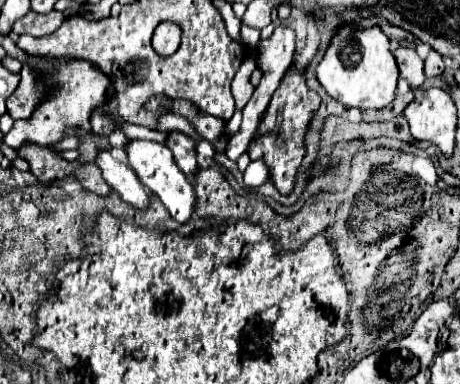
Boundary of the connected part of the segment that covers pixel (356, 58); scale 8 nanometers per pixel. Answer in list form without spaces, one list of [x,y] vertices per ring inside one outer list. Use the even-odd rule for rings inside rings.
[[[342,26],[334,36],[324,60],[316,68],[318,82],[324,90],[346,108],[360,110],[382,110],[392,104],[398,86],[398,66],[390,52],[390,42],[380,28],[354,30]]]

